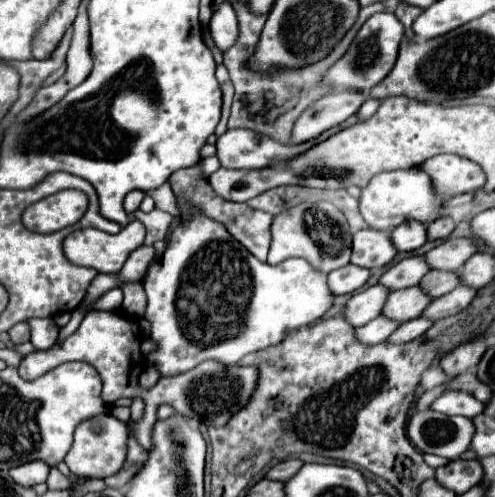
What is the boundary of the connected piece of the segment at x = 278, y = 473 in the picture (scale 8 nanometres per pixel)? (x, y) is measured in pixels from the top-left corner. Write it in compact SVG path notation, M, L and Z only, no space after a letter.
M284 460L284 462L278 462L276 466L272 466L268 472L266 472L266 478L268 480L288 480L288 476L292 476L292 472L298 472L302 460Z

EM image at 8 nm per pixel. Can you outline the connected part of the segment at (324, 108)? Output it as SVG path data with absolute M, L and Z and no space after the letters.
M330 92L302 112L292 130L292 144L308 142L320 136L324 130L342 124L364 102L362 92Z

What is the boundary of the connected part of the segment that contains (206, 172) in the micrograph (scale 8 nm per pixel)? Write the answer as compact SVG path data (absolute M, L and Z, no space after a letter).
M210 156L210 158L204 158L200 162L200 170L202 170L202 178L208 178L212 172L220 168L220 162L216 156Z

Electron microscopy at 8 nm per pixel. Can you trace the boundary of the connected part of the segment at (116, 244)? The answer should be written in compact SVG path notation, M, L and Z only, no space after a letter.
M132 220L128 226L122 228L122 232L118 234L106 234L106 232L100 232L100 230L94 230L94 228L80 228L72 234L66 236L64 240L64 256L72 262L72 264L78 264L78 266L88 266L88 268L94 268L102 274L118 274L128 258L128 254L132 250L136 250L138 246L142 246L144 242L144 236L146 236L146 228L140 220Z

